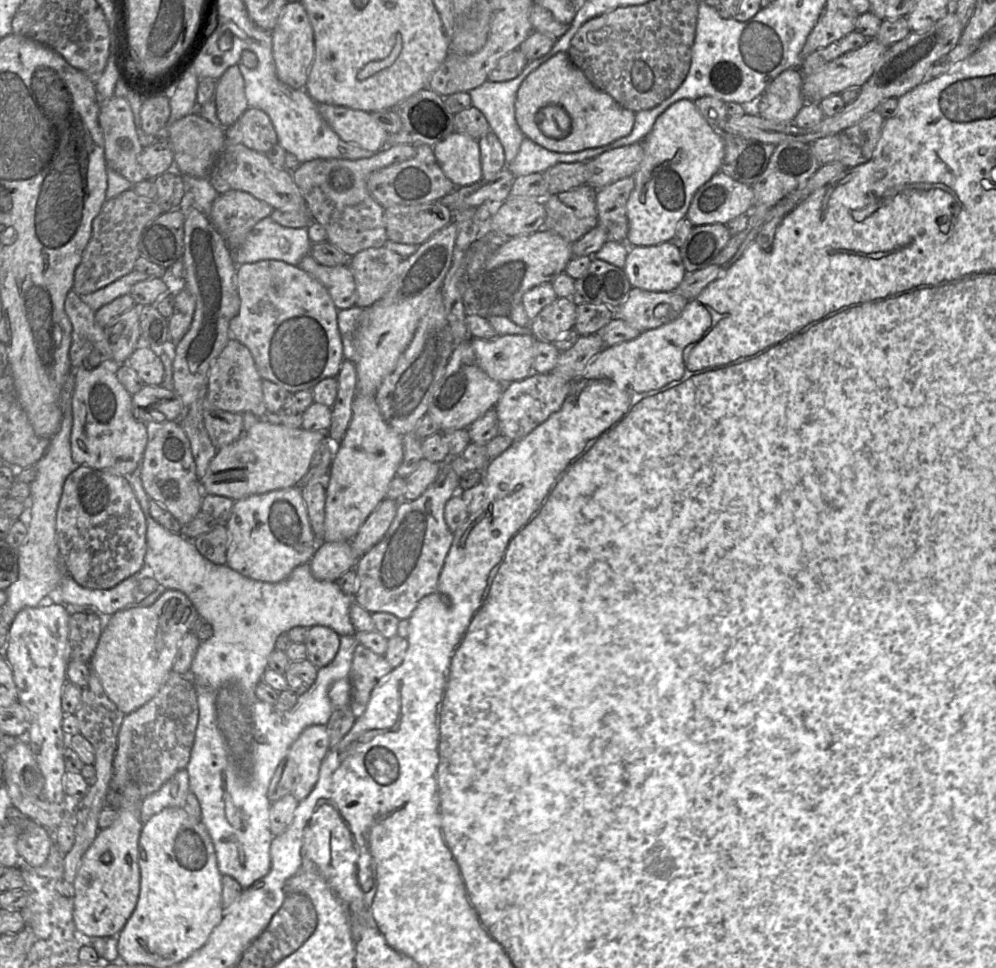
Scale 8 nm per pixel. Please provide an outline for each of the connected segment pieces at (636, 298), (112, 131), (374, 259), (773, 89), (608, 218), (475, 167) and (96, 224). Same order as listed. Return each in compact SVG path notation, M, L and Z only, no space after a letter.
M632 287L615 316L642 333L675 320L688 302L674 290L652 292Z
M114 95L102 101L99 108L98 124L104 138L104 154L107 167L115 170L133 184L145 180L144 171L138 162L143 147L139 142L133 114L126 99Z
M368 248L348 260L354 276L356 306L367 308L378 301L392 286L404 258L385 248Z
M799 69L784 70L770 83L757 102L747 109L747 114L759 115L776 123L793 123L806 103L801 87Z
M626 177L596 191L598 226L604 230L607 241L626 243L626 203L634 186L634 178Z
M453 132L434 145L433 151L445 176L457 188L482 179L480 148L476 139Z
M132 189L107 200L93 220L92 236L75 270L72 289L78 295L89 294L135 270L135 262L140 257L139 241L142 231L162 213L154 200L141 197Z

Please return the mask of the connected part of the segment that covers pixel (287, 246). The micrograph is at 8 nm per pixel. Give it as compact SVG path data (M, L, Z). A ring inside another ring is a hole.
M269 216L251 229L232 258L236 265L273 259L298 266L312 245L307 228L283 227Z

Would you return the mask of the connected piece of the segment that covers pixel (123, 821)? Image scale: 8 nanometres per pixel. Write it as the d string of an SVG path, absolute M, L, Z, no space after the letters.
M135 782L125 785L119 795L117 816L112 825L100 829L84 854L74 880L73 921L82 938L117 936L132 915L140 893L139 838L143 828L141 809L144 798Z

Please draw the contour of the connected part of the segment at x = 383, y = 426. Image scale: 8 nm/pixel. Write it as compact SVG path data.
M356 395L352 402L352 418L344 437L335 446L335 455L327 476L324 519L324 541L351 541L368 516L386 498L390 481L403 459L402 436L390 428L380 414L375 396Z

